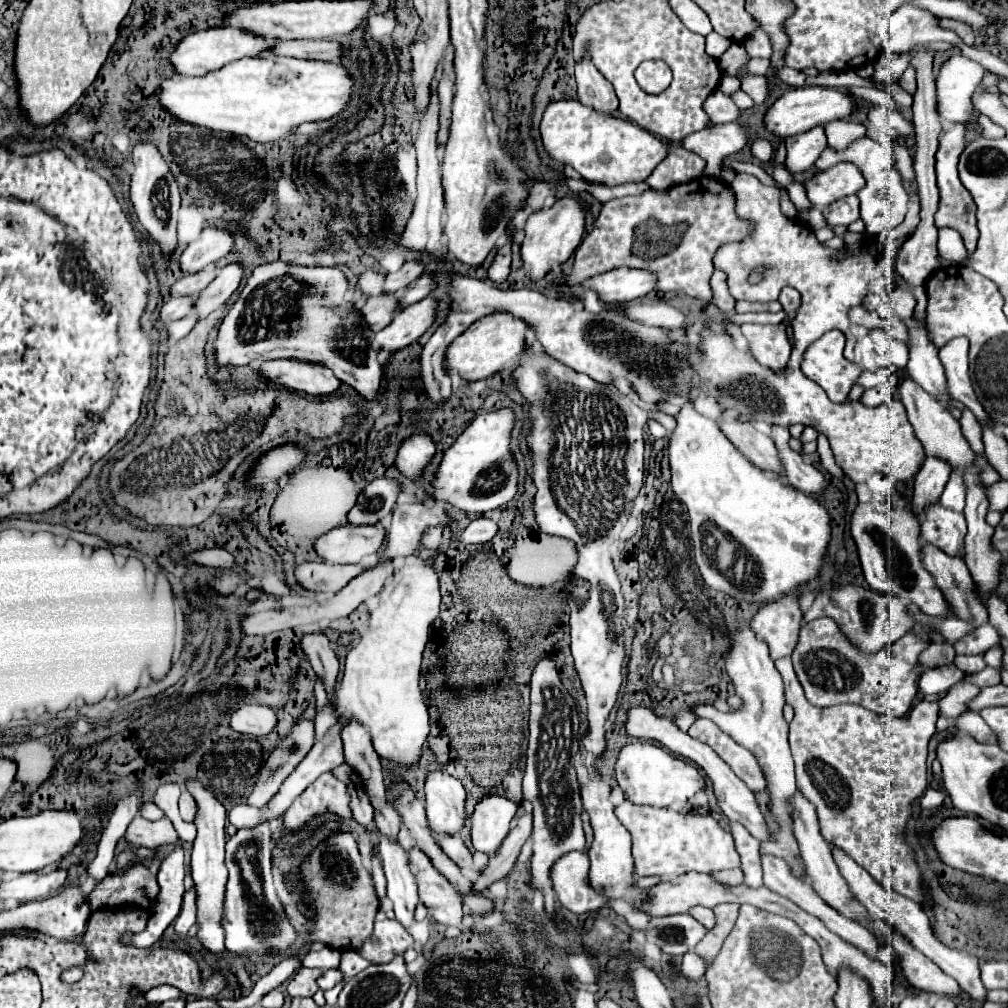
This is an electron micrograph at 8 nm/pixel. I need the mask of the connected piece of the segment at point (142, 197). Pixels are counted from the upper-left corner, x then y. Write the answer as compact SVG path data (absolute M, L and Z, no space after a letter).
M138 141L134 145L132 165L134 165L134 173L132 173L132 185L130 185L130 199L134 203L138 221L150 233L150 237L164 247L166 257L170 257L170 253L176 247L176 217L180 209L180 191L178 191L176 179L166 159L162 157L162 153L152 141Z

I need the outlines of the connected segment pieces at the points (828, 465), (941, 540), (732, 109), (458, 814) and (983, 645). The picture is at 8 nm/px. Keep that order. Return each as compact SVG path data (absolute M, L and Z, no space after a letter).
M818 435L818 455L820 455L820 465L832 475L832 477L844 477L844 471L836 465L834 453L830 449L830 443L824 435Z
M934 503L920 515L922 539L948 555L962 557L962 539L966 537L964 515Z
M714 91L706 99L706 111L712 119L712 123L724 123L724 121L736 121L740 117L740 109L734 105L730 97L726 97L722 91Z
M432 771L424 791L430 829L438 835L460 835L466 819L466 791L462 783L446 771Z
M984 623L982 627L974 629L970 635L966 635L962 641L958 641L956 645L956 653L962 653L962 655L974 655L974 653L986 653L990 647L998 645L1000 643L1000 635L998 631Z

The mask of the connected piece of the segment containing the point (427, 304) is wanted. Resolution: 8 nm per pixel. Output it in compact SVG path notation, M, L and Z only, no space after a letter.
M426 297L418 303L408 305L394 317L394 321L386 329L376 333L374 345L382 353L408 347L432 327L432 323L436 321L436 309L438 309L438 303L434 297Z

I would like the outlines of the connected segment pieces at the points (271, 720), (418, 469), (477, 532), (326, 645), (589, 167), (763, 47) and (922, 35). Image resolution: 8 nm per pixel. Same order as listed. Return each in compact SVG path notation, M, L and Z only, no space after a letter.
M242 705L238 711L232 713L230 725L238 733L246 733L246 735L252 735L252 737L262 737L262 735L270 735L276 729L278 717L270 707Z
M416 433L412 437L408 437L398 451L398 459L396 459L396 467L410 479L420 479L422 477L422 469L430 463L432 455L434 455L436 447L432 443L432 439L428 435Z
M478 517L462 531L462 541L464 543L476 543L476 545L488 543L496 533L498 533L498 521L496 519Z
M304 635L302 637L302 649L312 665L312 669L316 671L316 677L324 683L326 687L326 695L330 705L334 707L336 701L336 679L338 679L338 671L340 671L340 663L336 653L330 647L330 641L326 635Z
M570 99L570 111L562 105L568 105L568 101L552 103L544 111L540 125L544 147L552 159L570 163L588 181L600 181L606 185L644 181L670 151L670 143L626 119L602 115L574 99Z
M760 27L750 35L750 39L744 41L744 47L746 47L746 53L750 57L766 57L766 59L772 57L770 39L766 37L766 33Z
M914 5L900 7L890 15L888 43L882 43L886 53L906 53L912 47L922 47L932 41L956 43L956 33L940 25L940 17Z

